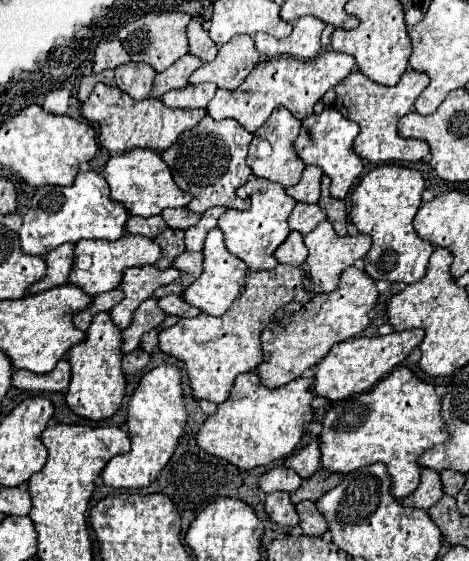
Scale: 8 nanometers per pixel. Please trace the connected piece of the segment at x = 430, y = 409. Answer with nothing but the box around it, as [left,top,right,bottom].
[321,366,449,498]

